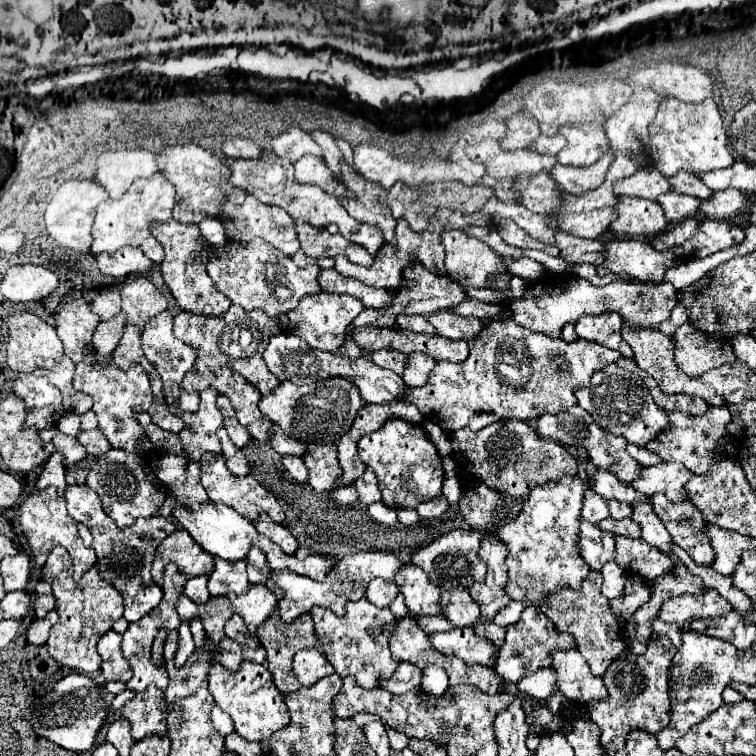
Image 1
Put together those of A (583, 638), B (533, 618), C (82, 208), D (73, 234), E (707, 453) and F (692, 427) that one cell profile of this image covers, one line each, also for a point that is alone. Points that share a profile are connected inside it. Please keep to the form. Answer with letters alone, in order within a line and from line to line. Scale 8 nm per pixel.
A
B
C D
E F

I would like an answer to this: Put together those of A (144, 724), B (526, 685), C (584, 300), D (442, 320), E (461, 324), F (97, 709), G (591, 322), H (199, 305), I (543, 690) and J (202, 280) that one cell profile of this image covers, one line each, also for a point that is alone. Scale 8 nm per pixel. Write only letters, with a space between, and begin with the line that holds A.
A
B I
C
D E
F
G
H J

